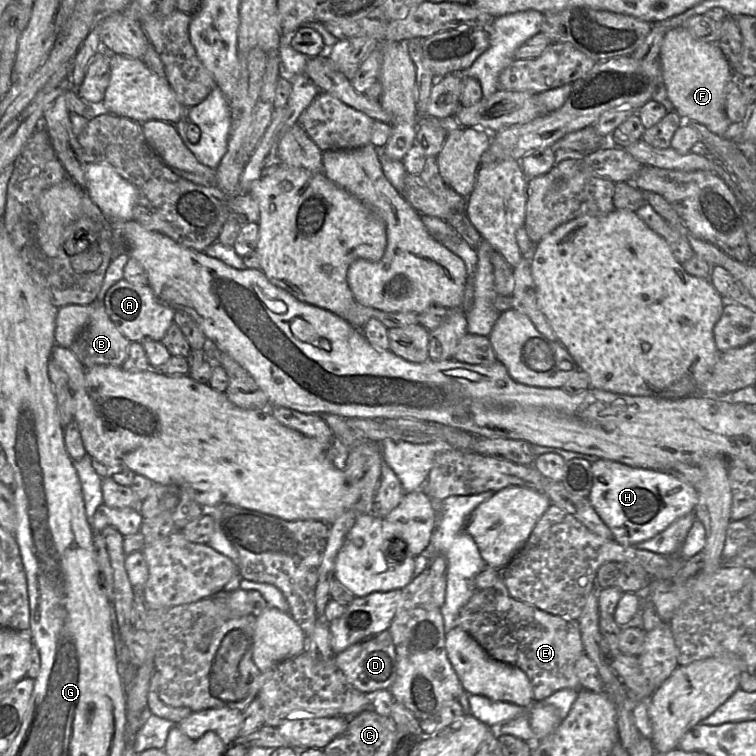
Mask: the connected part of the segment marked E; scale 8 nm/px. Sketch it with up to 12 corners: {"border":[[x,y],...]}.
{"border":[[502,576],[456,627],[520,668],[535,702],[583,689],[577,621],[512,598]]}

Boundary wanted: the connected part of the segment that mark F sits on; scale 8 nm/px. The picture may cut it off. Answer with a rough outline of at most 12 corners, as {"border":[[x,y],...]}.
{"border":[[669,29],[659,64],[682,118],[724,135],[726,85],[718,43]]}

